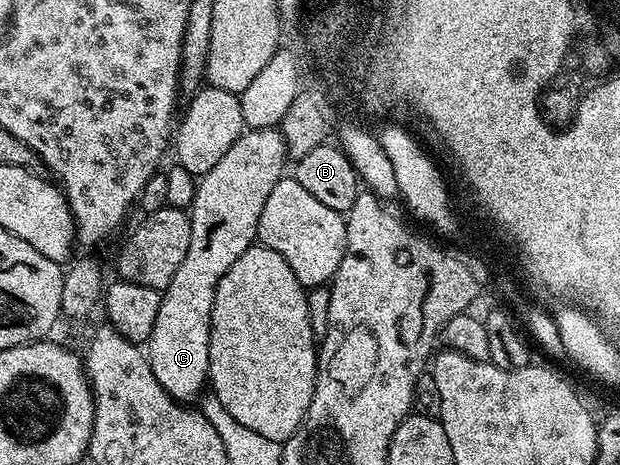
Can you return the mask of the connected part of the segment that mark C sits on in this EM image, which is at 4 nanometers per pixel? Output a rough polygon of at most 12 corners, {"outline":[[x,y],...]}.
{"outline":[[246,129],[197,180],[148,340],[180,403],[210,373],[216,285],[255,246],[286,142]]}

